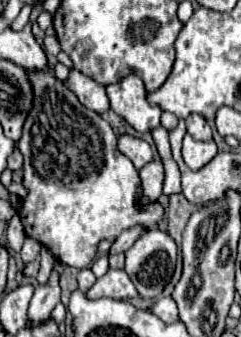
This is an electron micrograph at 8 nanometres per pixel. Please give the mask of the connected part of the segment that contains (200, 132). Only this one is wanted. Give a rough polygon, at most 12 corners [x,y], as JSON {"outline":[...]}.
{"outline":[[196,113],[186,117],[196,141],[212,141],[212,129]]}

